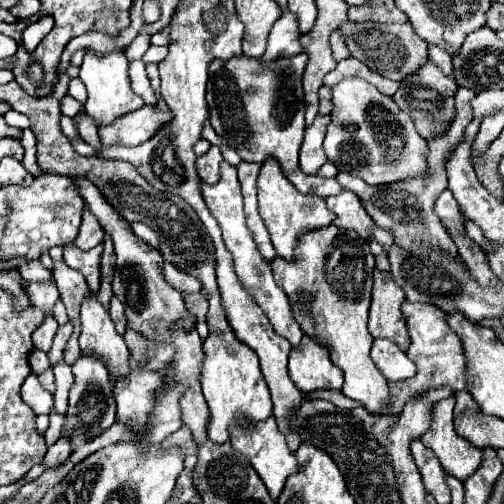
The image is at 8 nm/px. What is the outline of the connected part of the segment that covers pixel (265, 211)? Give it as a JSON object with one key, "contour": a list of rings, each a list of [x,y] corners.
{"contour":[[[267,158],[267,162],[263,162],[263,166],[261,166],[261,172],[259,172],[259,178],[257,178],[257,196],[259,196],[259,214],[261,214],[265,226],[271,234],[271,242],[273,242],[277,254],[287,258],[287,260],[293,256],[293,250],[297,246],[297,238],[303,230],[329,226],[335,218],[335,214],[327,210],[327,204],[325,204],[323,198],[301,194],[281,174],[279,162],[273,160],[273,158]]]}

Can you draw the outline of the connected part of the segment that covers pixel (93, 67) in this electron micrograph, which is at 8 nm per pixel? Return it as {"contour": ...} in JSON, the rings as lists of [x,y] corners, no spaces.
{"contour":[[[87,50],[85,60],[81,64],[81,72],[79,78],[83,80],[85,88],[87,88],[87,102],[83,104],[85,112],[89,114],[89,118],[93,120],[93,124],[97,128],[101,126],[109,126],[113,120],[117,120],[119,116],[125,116],[133,110],[139,110],[143,106],[141,98],[137,98],[137,94],[133,94],[131,86],[129,86],[129,74],[127,74],[127,58],[123,52],[111,52],[111,54],[93,54],[91,50]]]}

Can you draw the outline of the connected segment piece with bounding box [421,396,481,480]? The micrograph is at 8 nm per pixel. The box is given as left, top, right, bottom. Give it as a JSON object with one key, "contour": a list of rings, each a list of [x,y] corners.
{"contour":[[[451,396],[431,408],[431,426],[421,436],[421,440],[425,446],[431,444],[429,448],[435,452],[447,474],[459,480],[467,480],[481,464],[481,450],[455,432],[453,406],[455,398]]]}

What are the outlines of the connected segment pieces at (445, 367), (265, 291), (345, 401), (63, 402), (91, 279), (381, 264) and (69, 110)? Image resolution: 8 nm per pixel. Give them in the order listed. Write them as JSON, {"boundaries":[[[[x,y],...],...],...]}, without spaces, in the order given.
{"boundaries":[[[[403,302],[401,306],[403,316],[409,326],[411,342],[415,342],[415,364],[417,364],[417,374],[413,378],[401,380],[401,382],[389,382],[389,410],[393,414],[402,412],[405,402],[409,398],[419,396],[421,392],[429,388],[439,388],[439,386],[451,386],[455,392],[467,390],[465,384],[465,356],[463,356],[463,346],[459,336],[449,328],[445,320],[445,312],[433,304],[413,304],[413,302]]],[[[223,160],[219,182],[215,186],[209,186],[209,184],[203,186],[201,184],[201,194],[203,194],[203,200],[209,208],[209,212],[219,222],[219,228],[223,232],[223,240],[225,240],[227,250],[233,254],[233,266],[235,266],[235,274],[237,274],[239,282],[253,296],[253,300],[261,306],[261,310],[265,312],[265,316],[273,324],[275,332],[279,336],[287,338],[291,342],[291,346],[297,346],[303,338],[303,332],[301,332],[299,324],[293,318],[293,312],[291,312],[291,306],[289,306],[289,300],[287,300],[285,292],[281,290],[281,286],[275,284],[269,262],[259,254],[259,250],[253,242],[253,236],[247,230],[245,214],[243,214],[243,196],[241,196],[241,186],[239,186],[239,180],[237,180],[237,168],[231,166],[227,160]]],[[[315,390],[315,392],[305,394],[305,398],[309,398],[309,400],[319,400],[319,398],[321,400],[329,400],[337,408],[357,408],[359,406],[359,402],[347,398],[341,390]]],[[[57,364],[53,368],[55,372],[55,384],[57,384],[57,392],[55,392],[55,410],[63,412],[67,410],[67,398],[69,398],[69,390],[73,386],[73,374],[71,374],[71,366],[67,364]]],[[[69,244],[65,246],[65,264],[77,272],[81,272],[89,284],[89,290],[93,294],[97,294],[99,290],[99,260],[101,260],[101,254],[103,254],[103,244],[95,246],[93,250],[85,252],[85,250],[77,250],[77,246]]],[[[371,240],[371,252],[373,252],[373,256],[375,256],[375,262],[377,262],[377,268],[379,270],[385,270],[385,272],[389,272],[389,258],[387,258],[387,250],[383,250],[375,240]]],[[[65,96],[63,98],[63,102],[61,102],[61,112],[63,112],[63,116],[69,116],[69,118],[73,118],[79,110],[81,110],[81,104],[75,100],[75,98],[71,98],[71,96]]]]}

